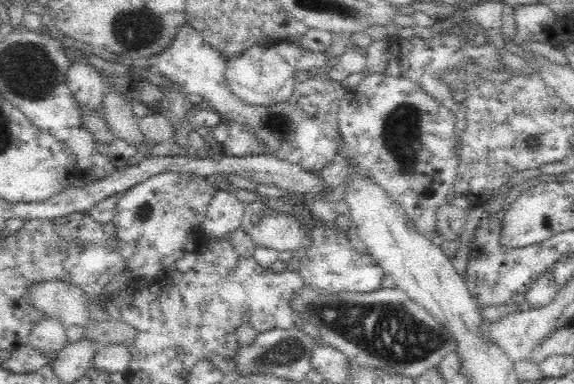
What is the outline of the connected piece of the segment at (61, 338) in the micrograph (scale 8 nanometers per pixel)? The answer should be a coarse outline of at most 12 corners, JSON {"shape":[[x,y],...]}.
{"shape":[[47,317],[33,325],[27,344],[46,355],[67,346],[66,326]]}

